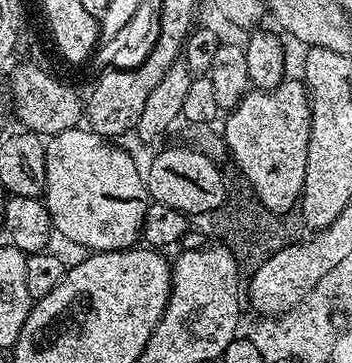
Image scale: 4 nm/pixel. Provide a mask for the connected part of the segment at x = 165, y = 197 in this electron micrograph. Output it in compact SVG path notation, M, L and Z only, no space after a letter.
M162 149L150 161L150 166L145 166L144 180L146 191L150 195L151 202L172 207L176 211L189 215L191 218L198 217L201 213L213 214L214 209L220 207L228 198L226 181L218 170L218 163L205 152L192 149Z

